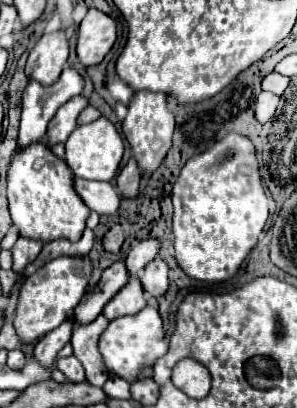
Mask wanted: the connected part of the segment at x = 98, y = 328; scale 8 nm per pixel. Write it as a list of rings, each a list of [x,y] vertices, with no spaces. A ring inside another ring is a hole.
[[[99,315],[95,321],[91,323],[77,323],[73,327],[73,337],[71,337],[71,345],[73,345],[73,355],[81,361],[85,373],[87,373],[87,381],[95,387],[101,387],[107,379],[109,373],[103,365],[103,357],[99,357],[99,337],[103,333],[103,329],[107,329],[109,319]]]

